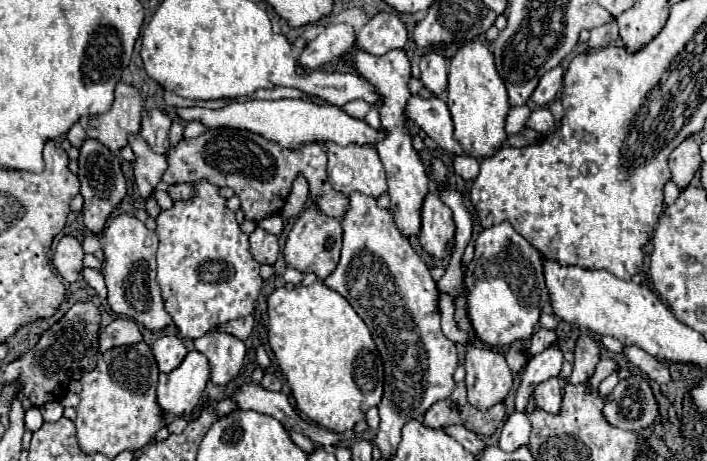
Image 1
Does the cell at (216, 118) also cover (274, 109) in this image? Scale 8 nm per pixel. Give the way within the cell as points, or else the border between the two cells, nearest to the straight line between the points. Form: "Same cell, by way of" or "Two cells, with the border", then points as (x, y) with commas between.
Same cell, by way of (245, 116)

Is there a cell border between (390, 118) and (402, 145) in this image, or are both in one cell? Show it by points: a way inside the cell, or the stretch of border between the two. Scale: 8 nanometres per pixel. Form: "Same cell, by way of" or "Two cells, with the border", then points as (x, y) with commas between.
Same cell, by way of (406, 143)

